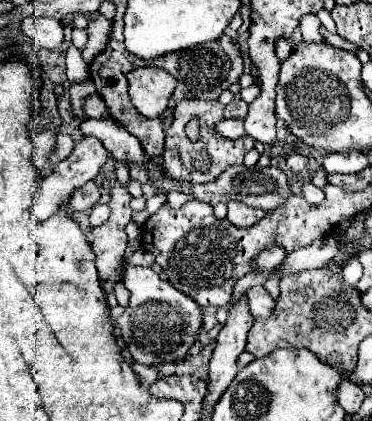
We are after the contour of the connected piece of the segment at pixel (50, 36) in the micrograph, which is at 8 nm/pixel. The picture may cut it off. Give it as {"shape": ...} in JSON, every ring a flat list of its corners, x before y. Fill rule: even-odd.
{"shape":[[28,16,22,20,22,32,38,42,46,50,56,50,64,40,64,28,62,22,54,18,40,18,40,16]]}

